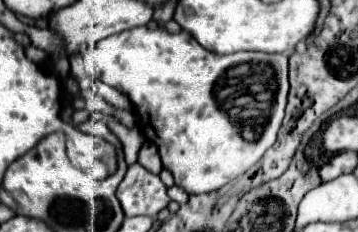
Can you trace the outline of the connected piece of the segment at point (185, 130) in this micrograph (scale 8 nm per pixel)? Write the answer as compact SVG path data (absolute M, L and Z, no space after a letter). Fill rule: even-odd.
M137 27L99 41L95 45L93 57L95 57L95 67L99 71L99 79L119 89L121 93L129 95L139 115L141 133L145 135L147 141L159 147L163 167L173 173L175 183L183 187L187 193L209 193L223 187L231 179L251 169L277 139L277 131L283 121L287 93L289 93L289 81L287 81L289 63L287 63L287 55L283 53L271 55L271 53L257 53L257 51L237 51L229 55L217 55L201 47L185 31L171 35L163 27L157 27L157 29ZM229 91L231 93L257 91L257 109L263 107L263 131L255 141L243 139L235 123L219 107L215 97L229 97Z

